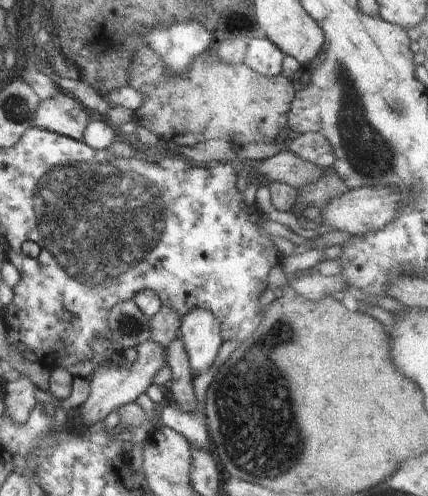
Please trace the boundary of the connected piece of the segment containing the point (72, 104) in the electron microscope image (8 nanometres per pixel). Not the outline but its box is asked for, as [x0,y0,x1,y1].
[35,90,90,142]

